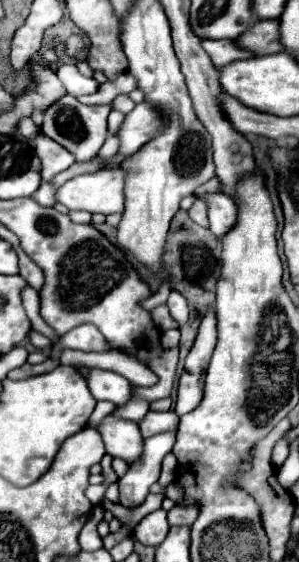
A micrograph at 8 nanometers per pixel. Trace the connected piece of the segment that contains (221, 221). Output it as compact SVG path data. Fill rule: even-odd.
M214 193L214 195L200 195L200 201L206 203L208 207L208 219L210 219L210 231L214 235L224 235L234 223L236 223L236 205L232 201L232 197L224 195L224 193Z

